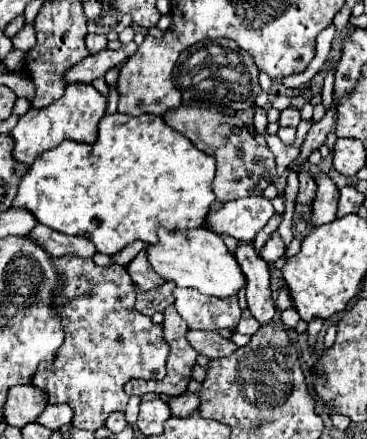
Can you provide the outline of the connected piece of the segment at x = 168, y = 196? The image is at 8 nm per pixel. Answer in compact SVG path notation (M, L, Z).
M106 114L100 124L98 124L98 142L96 144L82 144L82 142L62 142L58 144L54 150L48 150L46 154L40 154L34 164L28 168L28 172L22 176L20 184L18 184L18 194L12 202L14 208L26 208L40 224L68 234L68 236L86 236L94 242L96 250L102 254L116 254L120 252L126 244L134 242L134 240L142 240L146 244L156 242L156 228L166 228L166 230L184 230L184 228L198 228L202 226L202 218L208 214L210 204L216 200L214 192L212 192L212 180L214 180L214 158L210 158L208 154L200 152L194 144L190 144L190 140L182 138L182 134L178 134L176 130L172 130L170 126L166 126L166 122L162 122L160 116L138 116L132 118L128 114Z

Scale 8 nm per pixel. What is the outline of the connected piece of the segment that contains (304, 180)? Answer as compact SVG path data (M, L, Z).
M300 172L298 178L300 178L300 192L298 192L296 202L298 204L304 204L304 206L310 206L312 200L314 200L314 194L316 194L316 184L312 180L312 174Z

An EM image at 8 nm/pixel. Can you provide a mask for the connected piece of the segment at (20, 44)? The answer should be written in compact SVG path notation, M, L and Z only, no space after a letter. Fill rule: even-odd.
M25 24L23 28L12 38L13 48L27 53L36 45L36 31L33 24Z

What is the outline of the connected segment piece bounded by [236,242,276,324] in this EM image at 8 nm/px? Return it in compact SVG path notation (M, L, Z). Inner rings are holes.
M238 242L236 258L248 280L246 300L248 300L250 314L260 324L272 322L276 306L272 300L272 292L270 292L270 272L266 268L266 262L254 252L252 242Z

